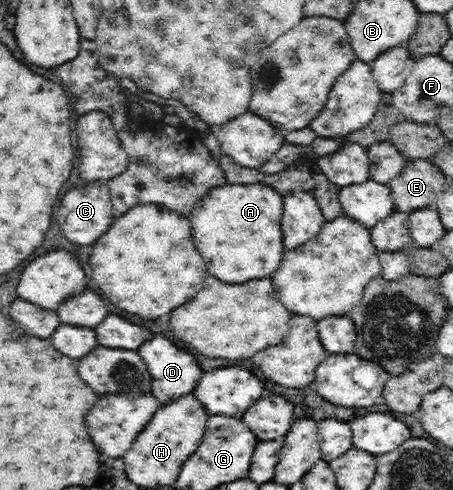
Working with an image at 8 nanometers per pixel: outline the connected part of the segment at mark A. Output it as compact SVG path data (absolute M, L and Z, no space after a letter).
M251 183L249 189L241 185L231 185L231 187L217 187L211 189L209 197L205 197L205 209L211 211L193 211L189 217L193 223L195 231L195 247L203 255L207 263L207 269L221 281L225 283L243 283L247 279L255 279L261 275L269 275L279 267L279 261L283 257L283 235L281 235L281 197L275 189L265 187L261 183Z

